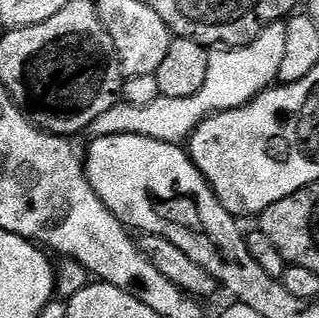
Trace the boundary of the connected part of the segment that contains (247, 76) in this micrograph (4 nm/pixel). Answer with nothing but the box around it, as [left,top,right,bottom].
[89,21,286,145]

